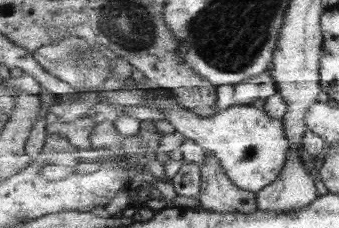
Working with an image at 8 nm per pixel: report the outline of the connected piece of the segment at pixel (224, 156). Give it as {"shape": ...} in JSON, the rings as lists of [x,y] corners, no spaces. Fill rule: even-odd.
{"shape":[[[131,78],[124,83],[124,90],[144,90],[149,94],[148,105],[152,108],[162,108],[166,119],[176,127],[177,132],[184,135],[186,138],[193,140],[196,144],[203,146],[207,152],[215,156],[222,165],[224,173],[240,187],[240,189],[258,193],[268,186],[271,186],[280,178],[282,169],[286,164],[290,143],[285,135],[284,120],[268,117],[264,108],[254,108],[252,104],[241,105],[216,113],[212,118],[202,118],[202,116],[194,114],[190,110],[182,107],[182,104],[177,100],[170,90],[160,89],[154,86],[153,82],[147,81],[146,84],[136,84]]]}

